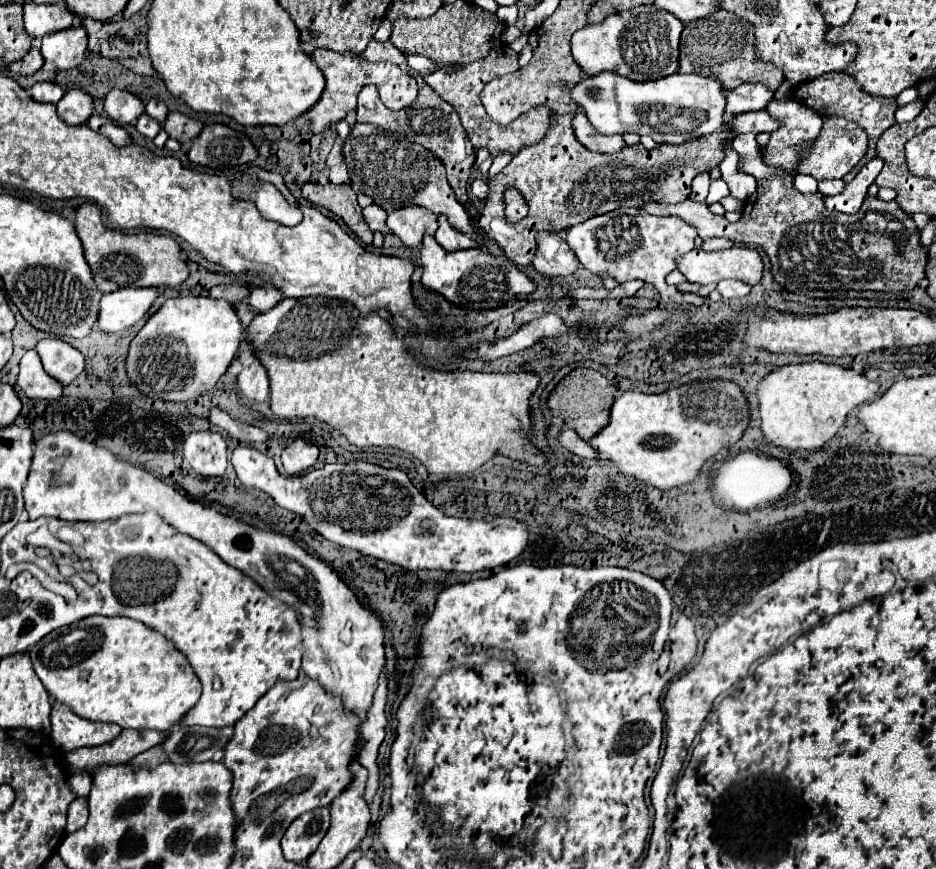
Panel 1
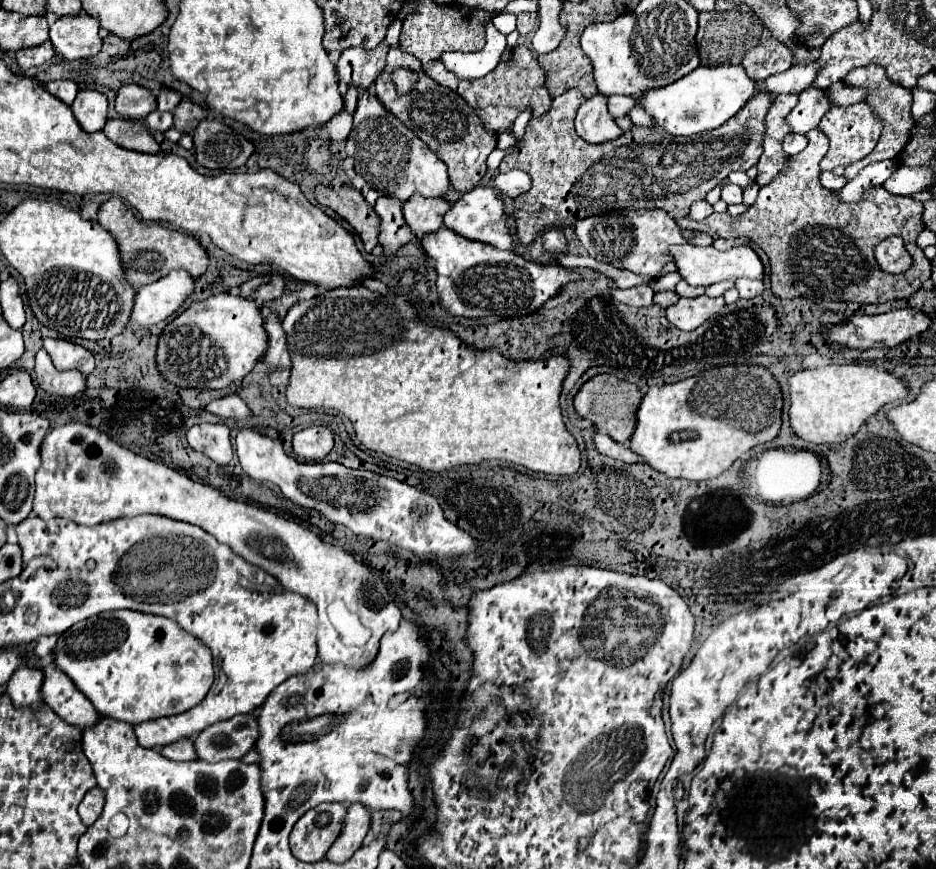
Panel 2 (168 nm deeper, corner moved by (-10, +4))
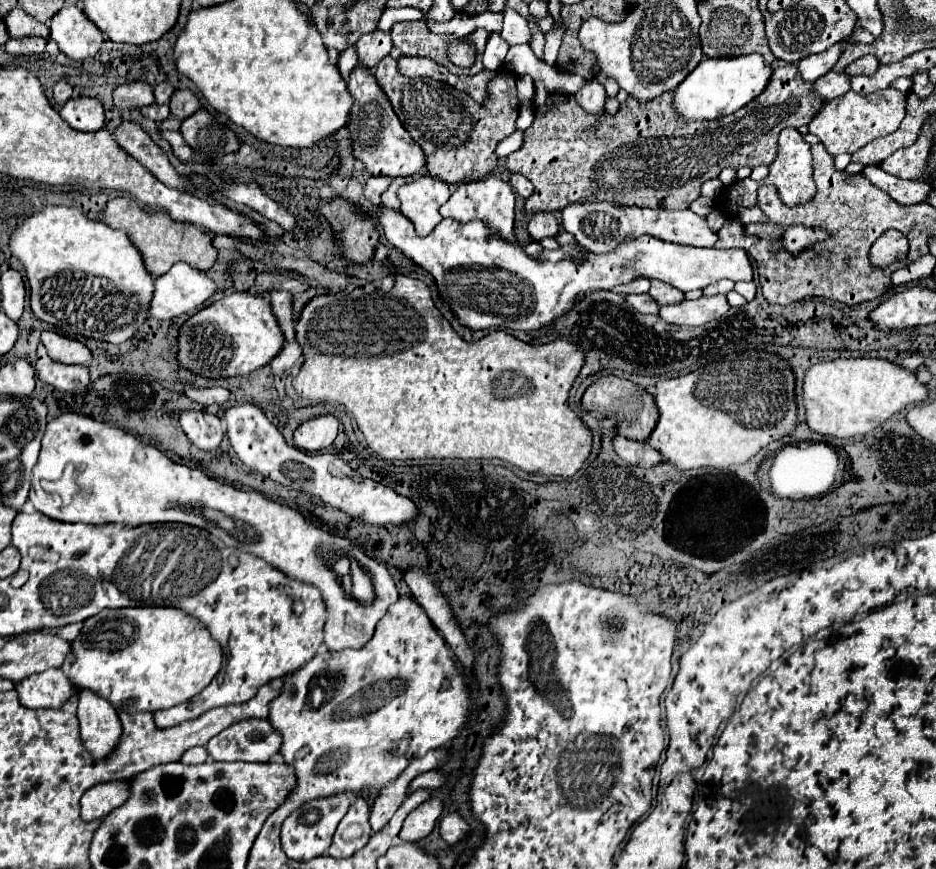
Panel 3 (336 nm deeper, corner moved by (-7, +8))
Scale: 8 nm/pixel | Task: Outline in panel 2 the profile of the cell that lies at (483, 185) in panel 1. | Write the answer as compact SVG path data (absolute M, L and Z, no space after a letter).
M524 171L500 173L494 179L494 189L508 197L518 197L530 189L530 177Z

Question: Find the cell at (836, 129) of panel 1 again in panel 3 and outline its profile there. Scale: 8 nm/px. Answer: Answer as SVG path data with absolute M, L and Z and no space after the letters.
M893 87L875 91L871 95L859 95L855 91L847 91L845 95L825 103L819 115L815 115L815 119L809 123L809 133L817 135L827 153L833 157L841 153L855 153L873 139L891 135L895 127L901 125L905 117L905 101L907 93L901 93Z

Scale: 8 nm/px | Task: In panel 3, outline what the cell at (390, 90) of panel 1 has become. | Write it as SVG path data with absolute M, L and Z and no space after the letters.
M375 29L367 35L363 35L357 43L357 55L359 55L359 61L363 61L363 65L367 65L369 69L373 69L383 57L387 57L393 49L393 43L391 43L391 35L389 31L381 31L381 29Z

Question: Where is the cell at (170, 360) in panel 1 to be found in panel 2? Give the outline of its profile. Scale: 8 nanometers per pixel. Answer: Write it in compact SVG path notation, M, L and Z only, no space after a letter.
M222 293L222 295L212 295L204 301L192 303L186 311L182 311L174 321L170 321L164 327L158 339L156 363L162 377L180 389L188 389L188 387L222 389L242 379L246 373L250 373L254 363L262 359L264 351L266 351L266 331L262 327L260 309L256 307L256 303L252 299Z

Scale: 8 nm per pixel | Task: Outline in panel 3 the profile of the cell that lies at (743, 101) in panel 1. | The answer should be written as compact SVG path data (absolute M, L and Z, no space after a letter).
M837 43L835 47L829 47L827 51L823 51L823 53L819 53L819 55L809 55L807 59L801 59L801 61L799 61L799 71L801 71L803 79L815 81L815 79L819 79L821 75L829 73L829 71L837 65L841 53L843 53L843 45Z

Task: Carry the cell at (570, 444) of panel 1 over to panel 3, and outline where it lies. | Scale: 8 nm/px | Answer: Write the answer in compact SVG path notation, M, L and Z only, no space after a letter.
M617 435L613 445L615 445L615 453L621 459L625 459L627 463L637 465L637 467L649 469L649 467L655 467L663 461L663 455L657 449L653 449L651 445L641 443L641 441L631 441L631 439Z

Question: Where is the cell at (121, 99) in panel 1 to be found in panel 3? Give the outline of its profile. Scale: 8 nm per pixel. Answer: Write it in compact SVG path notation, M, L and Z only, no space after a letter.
M133 81L133 83L119 85L113 91L113 101L115 101L117 109L139 109L139 107L155 103L153 89L143 81Z

